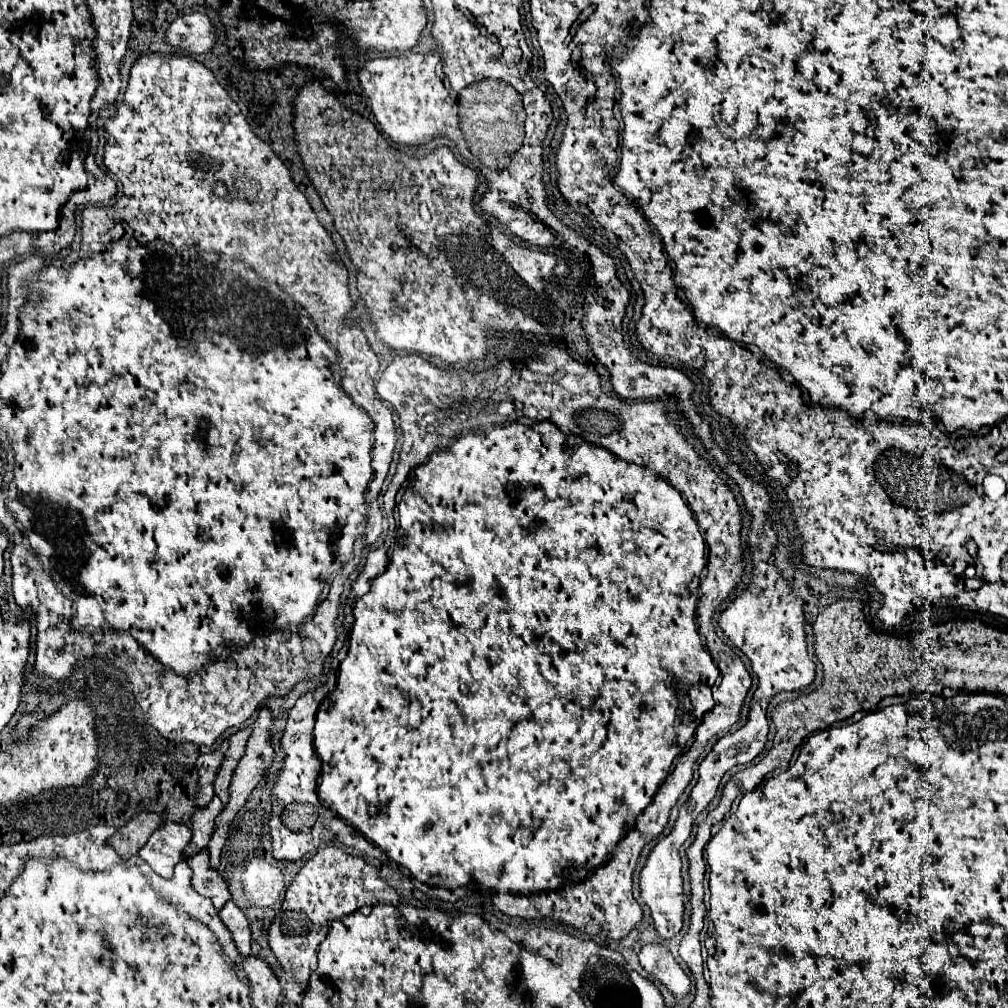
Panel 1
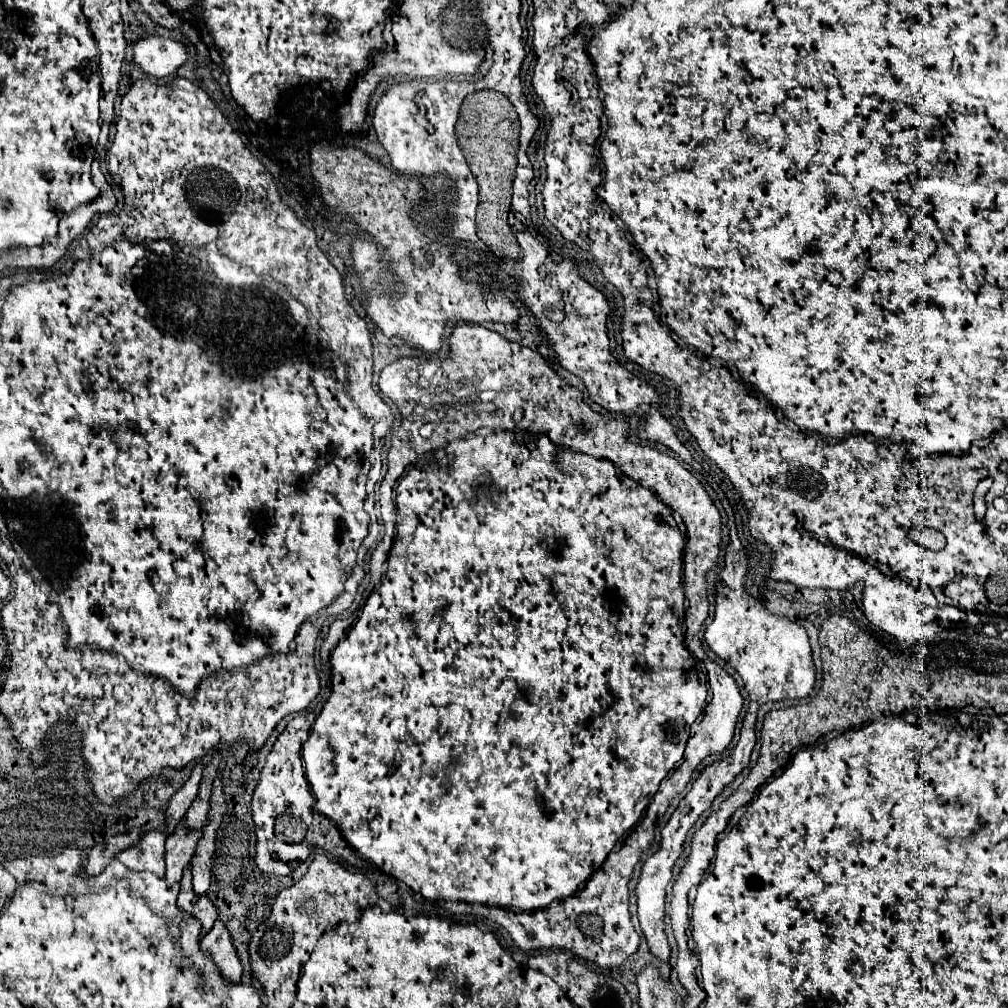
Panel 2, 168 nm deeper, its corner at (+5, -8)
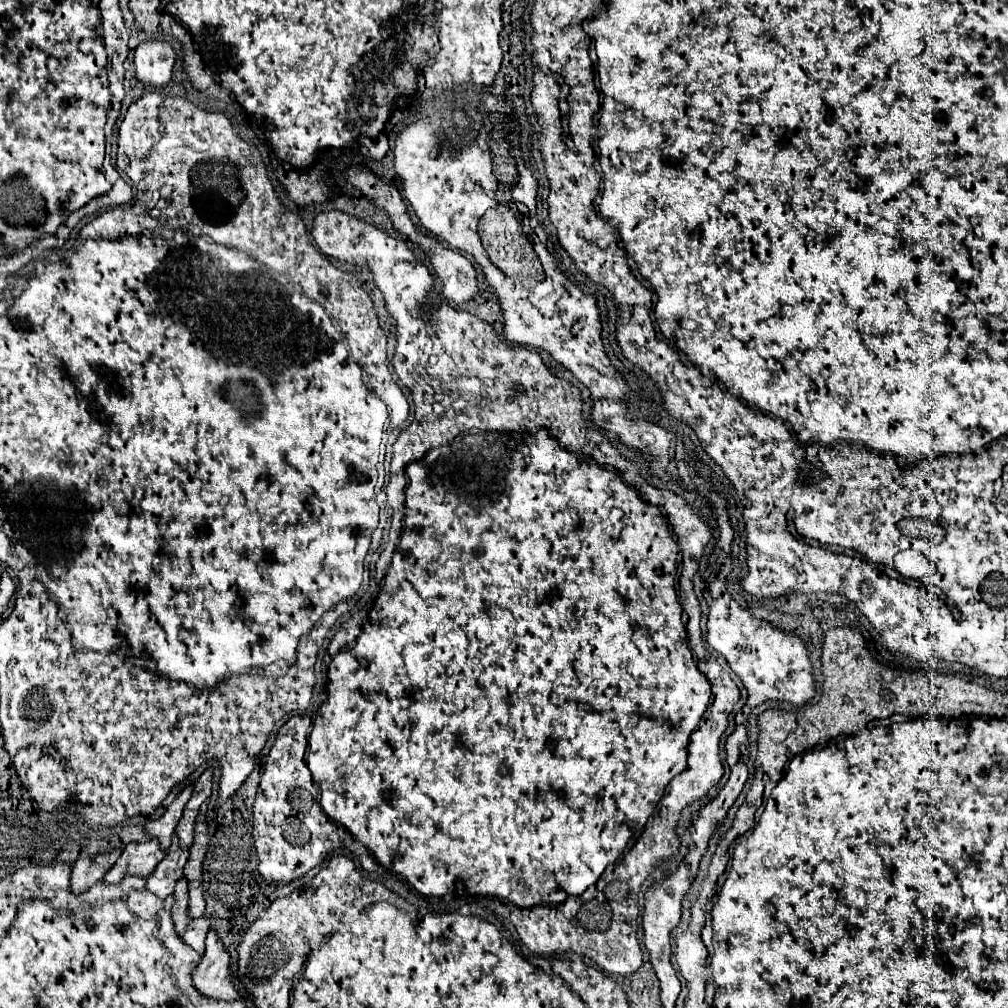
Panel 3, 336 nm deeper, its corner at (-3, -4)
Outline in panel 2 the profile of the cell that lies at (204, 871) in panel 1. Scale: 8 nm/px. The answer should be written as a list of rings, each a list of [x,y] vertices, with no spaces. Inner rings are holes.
[[[190,867],[184,869],[184,875],[180,879],[178,909],[182,909],[182,911],[190,913],[192,917],[196,917],[200,921],[200,925],[202,925],[202,933],[208,933],[210,927],[214,925],[214,921],[218,919],[218,913],[216,913],[216,907],[212,905],[212,901],[206,895],[202,895],[202,897],[194,895]]]

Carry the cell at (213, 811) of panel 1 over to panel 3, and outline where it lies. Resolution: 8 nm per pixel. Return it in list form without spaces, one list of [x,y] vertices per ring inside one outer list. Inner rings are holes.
[[[174,835],[174,841],[172,841],[170,849],[166,851],[166,857],[158,863],[154,873],[148,877],[146,887],[162,899],[172,895],[176,883],[182,879],[184,865],[188,861],[188,857],[190,857],[190,849],[182,849],[178,845],[178,837]]]

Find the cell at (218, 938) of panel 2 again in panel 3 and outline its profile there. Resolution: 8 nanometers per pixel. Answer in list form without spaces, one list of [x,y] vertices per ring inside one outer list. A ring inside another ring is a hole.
[[[210,929],[206,937],[206,951],[204,957],[194,971],[194,987],[212,999],[234,1001],[238,999],[238,989],[232,981],[232,967],[230,967],[230,953],[226,951],[224,943],[218,937],[218,931]]]

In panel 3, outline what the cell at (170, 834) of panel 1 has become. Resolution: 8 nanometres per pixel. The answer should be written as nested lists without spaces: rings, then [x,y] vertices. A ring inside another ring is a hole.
[[[148,839],[142,843],[130,843],[126,845],[120,859],[114,863],[114,867],[106,873],[106,883],[120,883],[124,875],[140,875],[148,877],[156,865],[166,857],[166,851],[160,849],[158,839]]]

